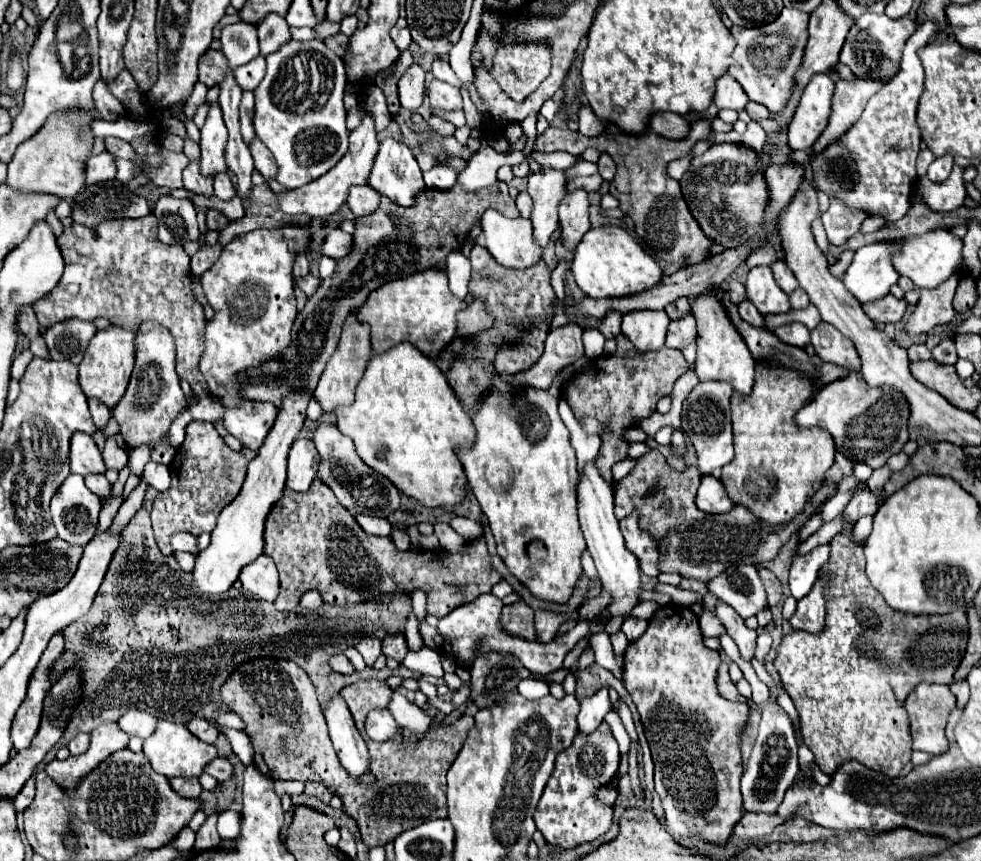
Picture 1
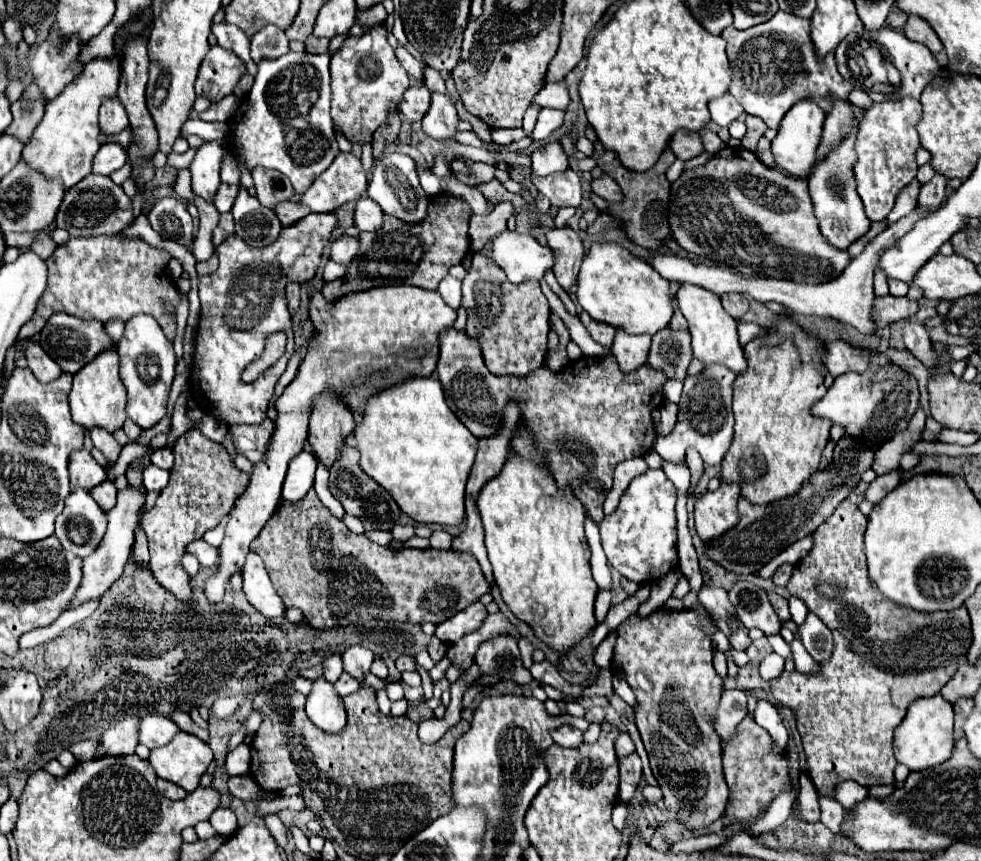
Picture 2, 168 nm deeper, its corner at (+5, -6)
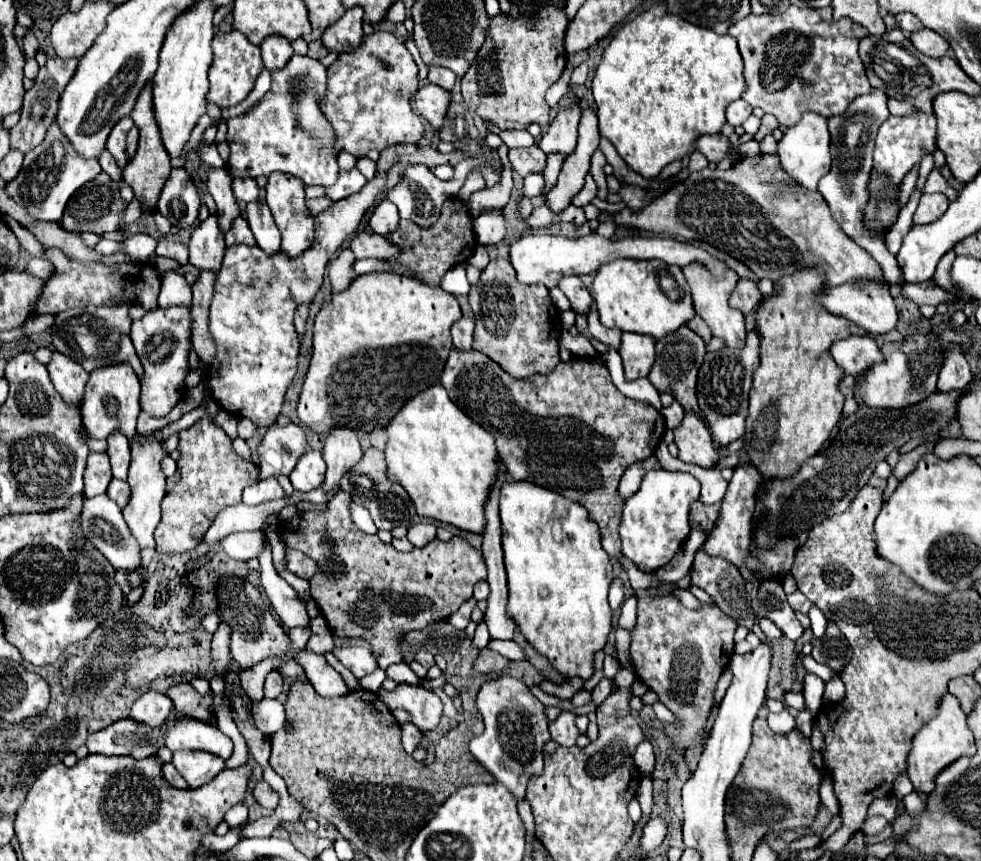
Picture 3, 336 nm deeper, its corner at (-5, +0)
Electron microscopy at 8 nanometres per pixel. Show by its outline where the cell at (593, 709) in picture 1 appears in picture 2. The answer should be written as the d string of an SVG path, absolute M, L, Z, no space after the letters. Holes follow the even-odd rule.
M562 725L554 731L554 741L560 747L578 747L584 743L584 731L570 725Z

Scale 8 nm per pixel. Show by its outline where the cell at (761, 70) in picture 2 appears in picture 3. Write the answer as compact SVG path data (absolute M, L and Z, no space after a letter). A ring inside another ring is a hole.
M790 5L780 15L748 15L734 23L728 35L736 37L744 59L748 89L742 99L774 115L784 127L796 125L806 111L822 117L840 115L852 99L870 91L866 69L858 55L858 43L870 33L848 17L836 21L832 7L798 9Z

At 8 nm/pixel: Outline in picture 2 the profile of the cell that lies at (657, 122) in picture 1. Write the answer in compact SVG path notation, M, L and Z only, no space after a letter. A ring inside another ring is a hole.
M678 129L678 131L672 135L668 147L670 147L670 149L674 151L674 155L676 155L678 159L682 159L682 161L692 159L692 157L696 157L696 155L700 155L700 153L704 151L698 133L686 131L686 129Z

